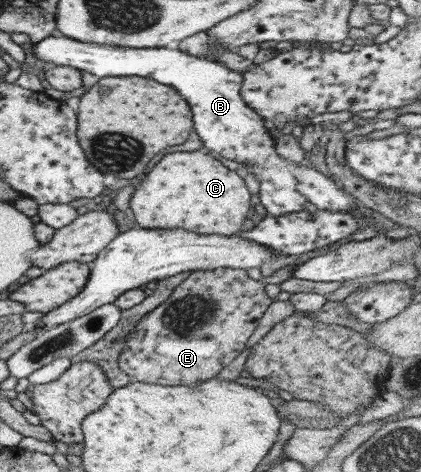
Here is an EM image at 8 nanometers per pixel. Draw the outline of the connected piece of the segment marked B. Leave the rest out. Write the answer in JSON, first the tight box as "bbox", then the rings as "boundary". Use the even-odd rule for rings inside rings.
{"bbox":[32,35,363,216],"boundary":[[[53,35],[34,43],[32,50],[39,62],[53,63],[55,68],[71,71],[85,70],[85,72],[91,72],[91,74],[101,76],[101,78],[105,78],[105,76],[149,76],[157,82],[161,82],[161,84],[169,84],[175,90],[179,90],[179,94],[189,102],[191,110],[195,112],[193,114],[195,132],[199,134],[199,138],[203,140],[207,150],[217,152],[223,158],[244,163],[243,174],[249,178],[250,182],[259,182],[260,200],[261,204],[267,209],[266,215],[281,216],[300,211],[317,212],[317,210],[351,214],[352,210],[355,211],[363,207],[355,197],[344,191],[338,180],[333,181],[333,178],[330,179],[323,175],[308,163],[290,164],[288,159],[284,159],[275,153],[277,140],[274,140],[270,136],[270,131],[265,128],[266,120],[260,114],[248,108],[240,96],[240,88],[243,86],[243,73],[235,72],[235,70],[225,67],[217,60],[191,56],[179,49],[172,50],[166,47],[127,48],[97,44],[96,42],[81,42],[66,36]]]}

